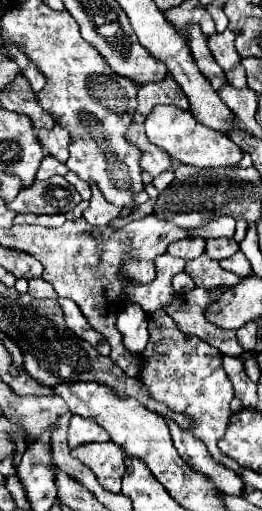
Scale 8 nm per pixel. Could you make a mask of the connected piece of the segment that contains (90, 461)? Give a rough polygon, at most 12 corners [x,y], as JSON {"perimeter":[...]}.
{"perimeter":[[113,441],[85,443],[71,453],[103,489],[121,493],[127,471]]}

